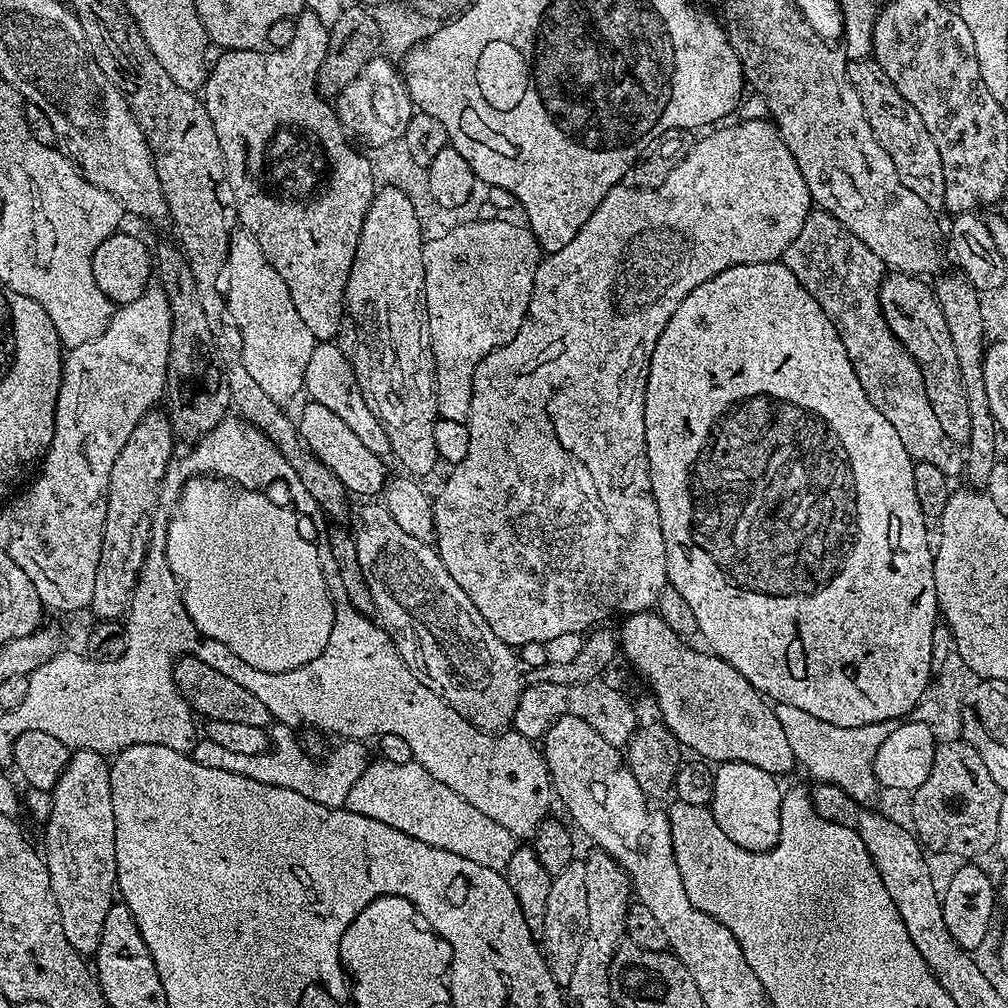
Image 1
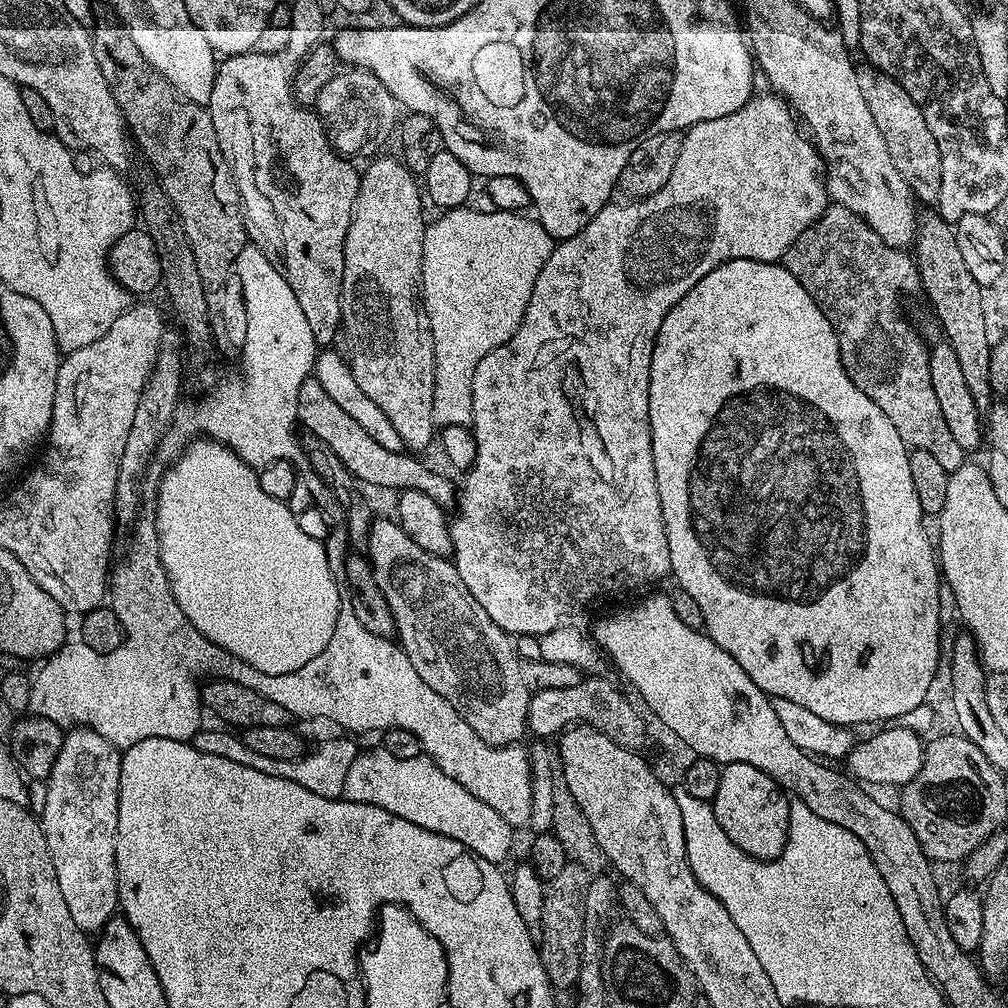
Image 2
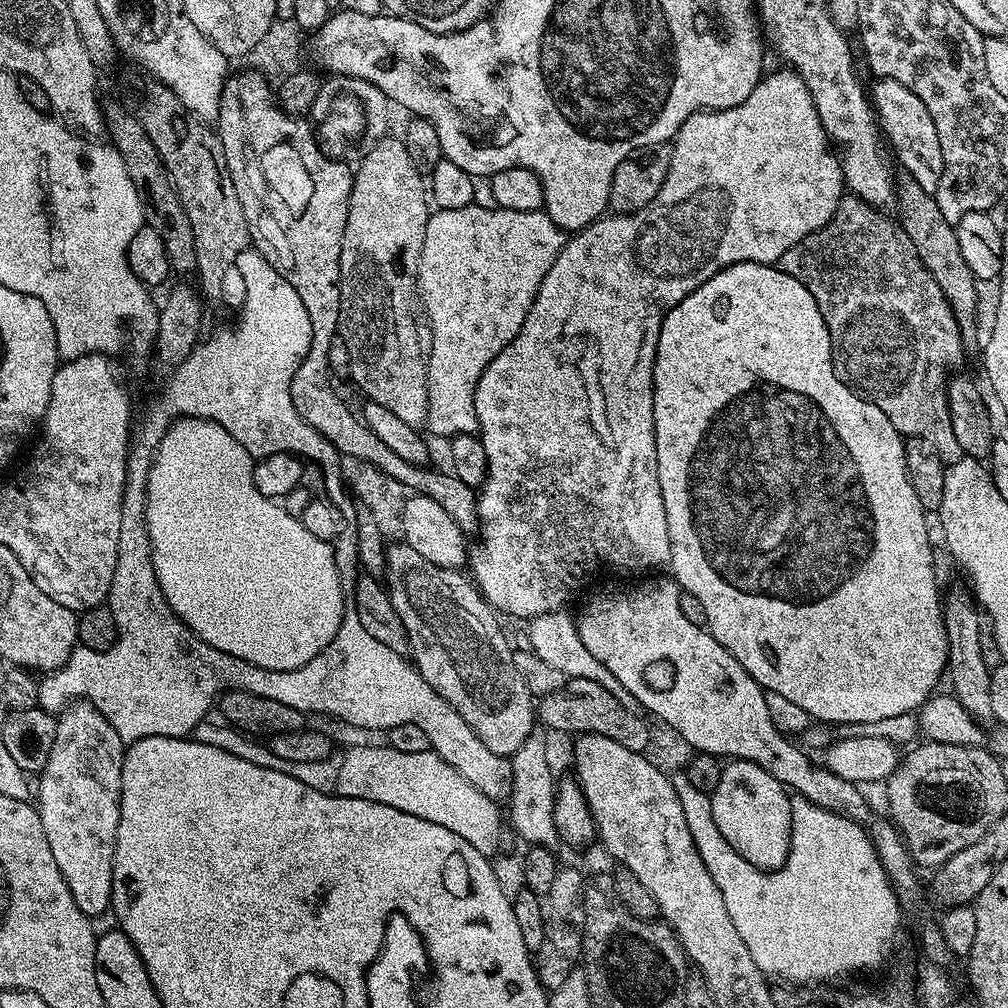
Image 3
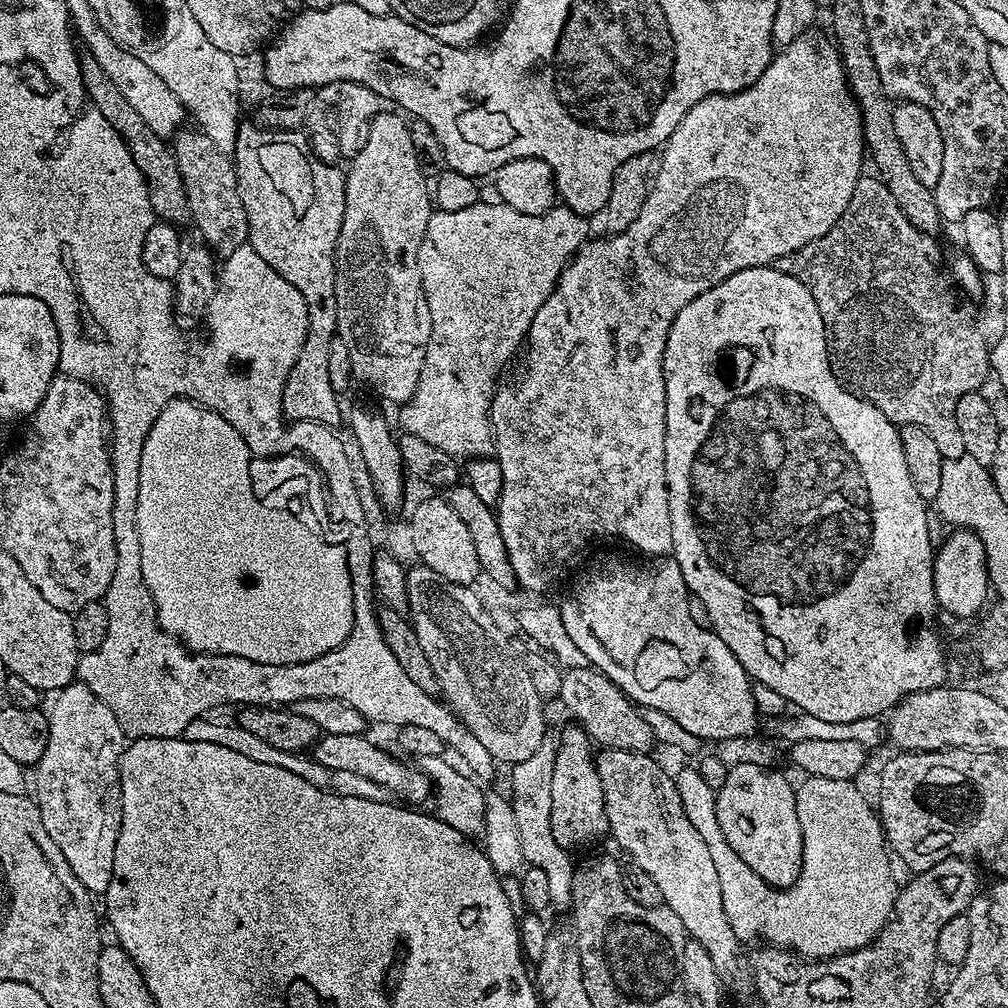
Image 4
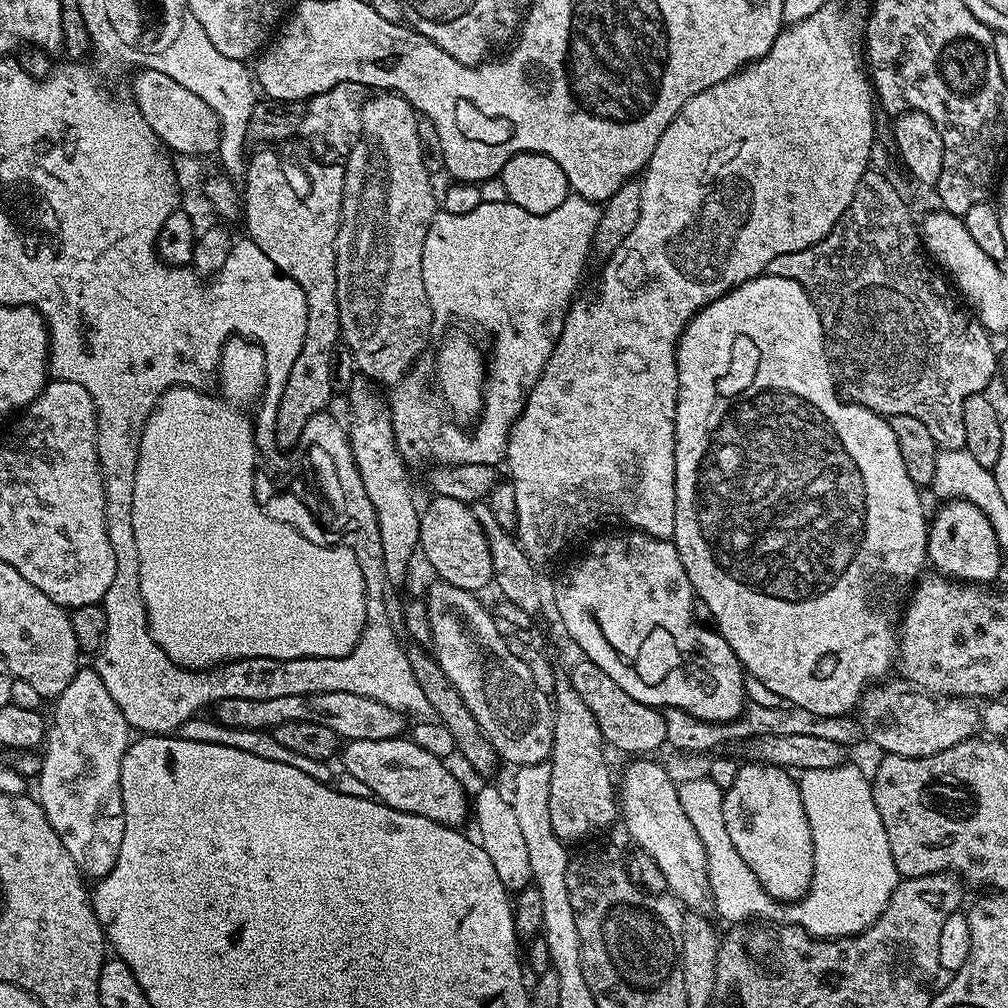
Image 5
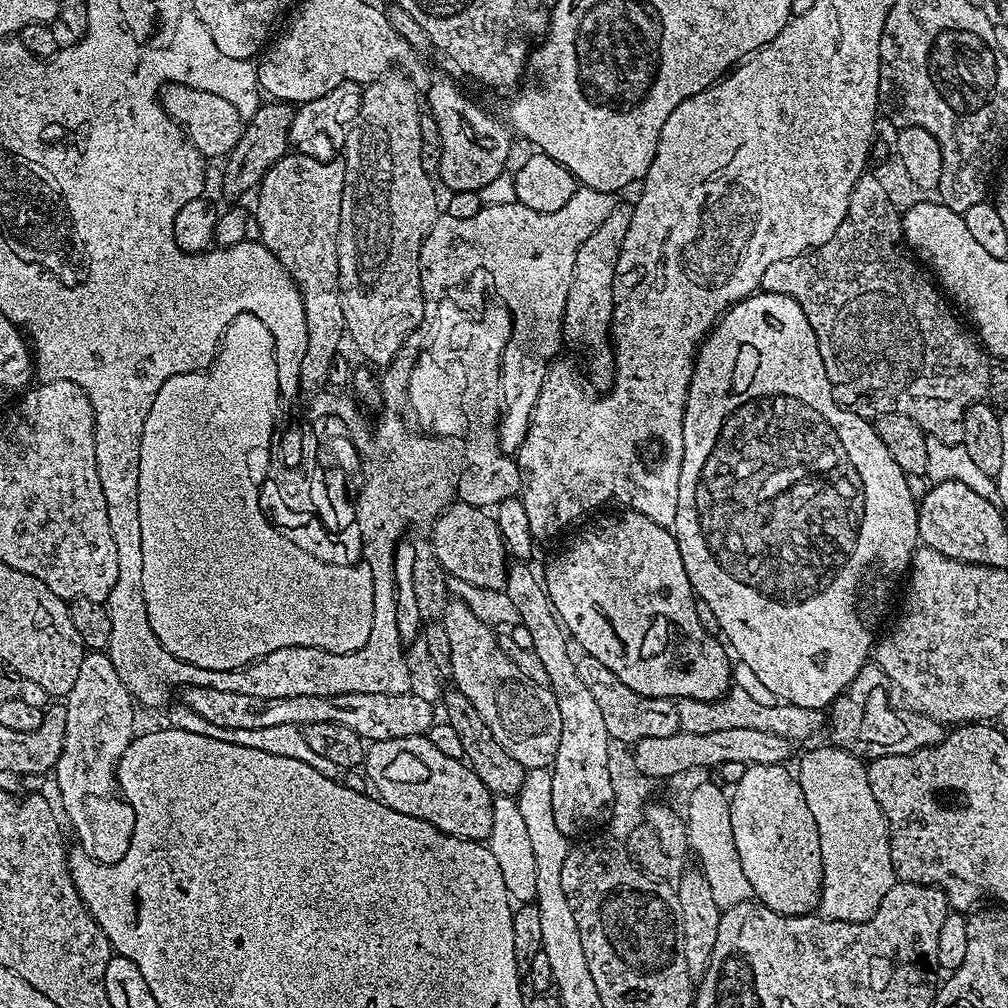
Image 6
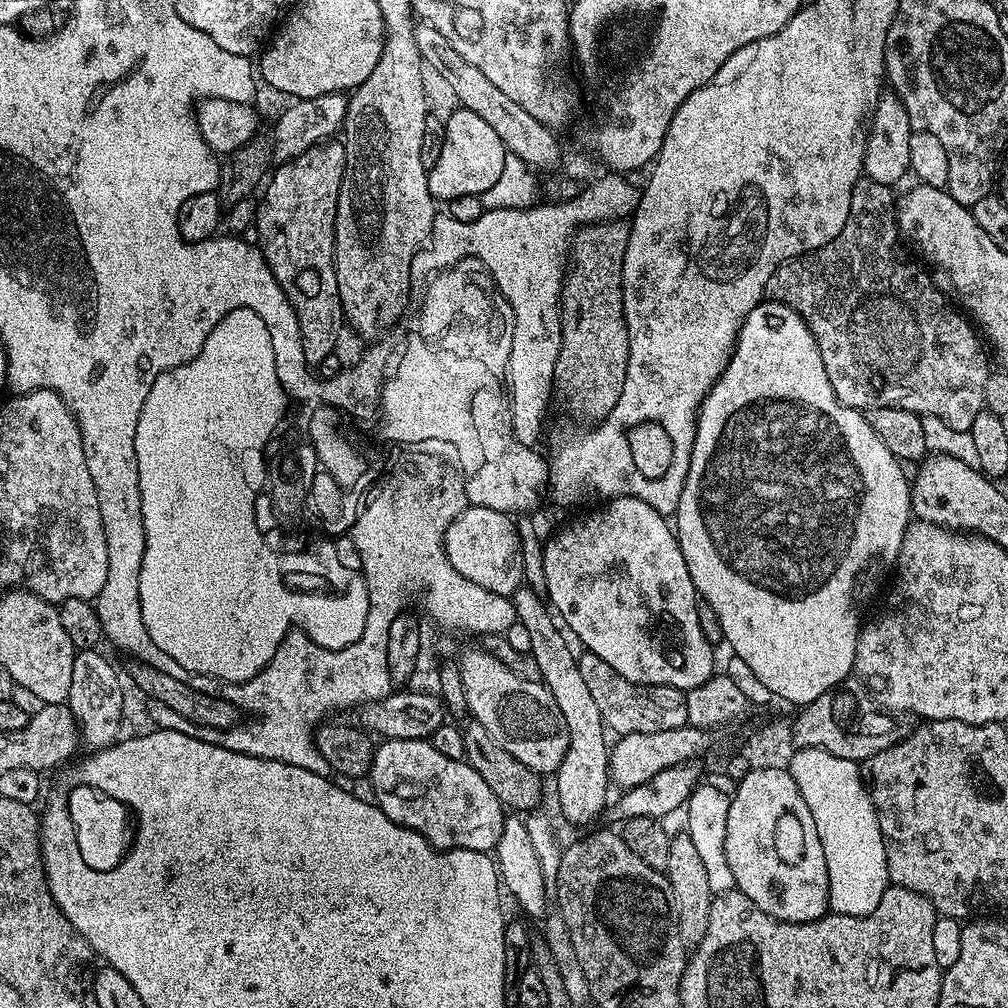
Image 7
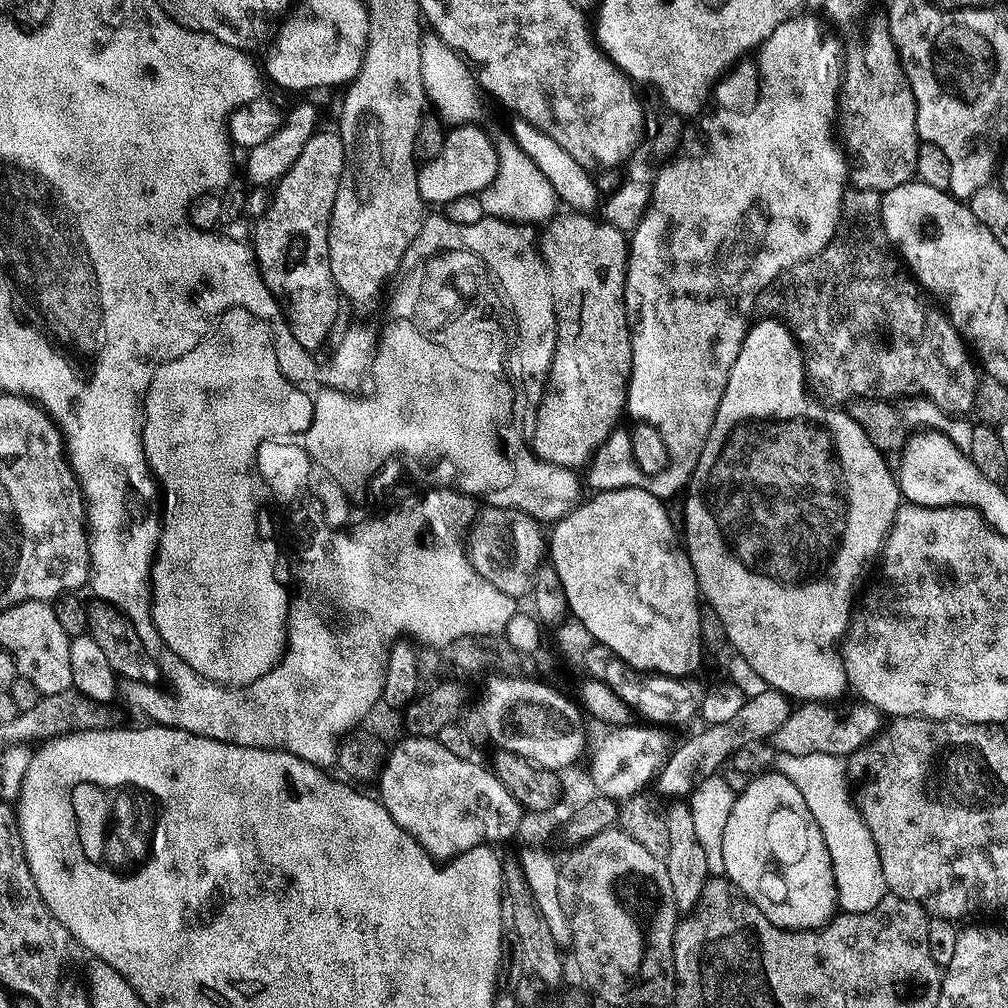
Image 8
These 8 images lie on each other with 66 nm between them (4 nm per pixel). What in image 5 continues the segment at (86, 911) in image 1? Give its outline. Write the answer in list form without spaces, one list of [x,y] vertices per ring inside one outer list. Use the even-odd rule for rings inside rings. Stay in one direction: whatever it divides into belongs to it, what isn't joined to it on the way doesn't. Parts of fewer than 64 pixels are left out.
[[[92,666],[81,667],[70,686],[55,697],[54,704],[56,709],[52,716],[50,712],[50,727],[40,761],[38,799],[50,826],[54,826],[58,838],[62,838],[62,846],[66,846],[81,873],[88,878],[103,878],[121,859],[124,847],[124,797],[120,771],[130,743],[130,729],[118,702],[110,696],[110,690],[106,690],[102,678]]]

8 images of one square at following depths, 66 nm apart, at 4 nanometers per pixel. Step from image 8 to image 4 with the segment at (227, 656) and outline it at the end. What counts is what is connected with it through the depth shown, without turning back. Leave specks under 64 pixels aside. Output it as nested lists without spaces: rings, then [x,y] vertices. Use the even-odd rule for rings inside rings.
[[[185,400],[183,404],[172,404],[172,408],[164,408],[162,414],[158,414],[146,436],[146,446],[142,446],[142,466],[138,470],[136,533],[142,558],[142,578],[154,598],[160,628],[176,637],[188,651],[206,656],[250,658],[262,663],[272,660],[270,666],[290,666],[288,660],[295,660],[297,664],[310,662],[319,657],[316,652],[320,655],[327,653],[320,648],[320,640],[344,640],[355,622],[348,552],[341,546],[320,544],[315,536],[308,535],[306,528],[300,528],[300,524],[286,521],[277,514],[264,513],[248,492],[246,461],[248,456],[244,453],[244,444],[240,444],[240,436],[236,436],[224,420],[216,420],[216,412],[200,412],[200,408],[192,408],[192,400]]]

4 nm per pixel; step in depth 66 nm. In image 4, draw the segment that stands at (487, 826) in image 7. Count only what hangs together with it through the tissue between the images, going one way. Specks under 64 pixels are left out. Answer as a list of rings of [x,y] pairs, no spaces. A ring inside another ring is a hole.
[[[330,734],[321,735],[311,749],[311,759],[316,760],[322,766],[326,766],[332,772],[338,770],[350,770],[354,774],[362,774],[362,778],[370,778],[382,785],[393,797],[401,796],[401,801],[416,806],[419,800],[429,799],[433,791],[431,780],[420,771],[419,767],[403,764],[396,756],[391,756],[384,748],[371,744],[367,735],[361,734]]]

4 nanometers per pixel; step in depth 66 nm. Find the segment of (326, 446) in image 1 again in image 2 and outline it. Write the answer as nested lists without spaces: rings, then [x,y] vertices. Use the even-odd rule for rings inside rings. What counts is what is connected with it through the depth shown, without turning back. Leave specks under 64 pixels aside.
[[[309,378],[302,382],[298,390],[298,420],[301,425],[304,424],[309,429],[311,435],[324,439],[329,444],[330,450],[341,459],[346,470],[352,472],[365,486],[373,484],[374,486],[390,487],[395,490],[418,490],[424,492],[426,498],[434,498],[438,506],[445,510],[452,510],[458,504],[458,488],[452,485],[446,477],[440,472],[435,472],[432,468],[427,468],[423,464],[421,457],[416,454],[409,454],[407,451],[391,452],[386,450],[381,443],[376,442],[354,420],[346,411],[342,410],[338,403],[334,402],[326,390],[322,388],[315,378]]]

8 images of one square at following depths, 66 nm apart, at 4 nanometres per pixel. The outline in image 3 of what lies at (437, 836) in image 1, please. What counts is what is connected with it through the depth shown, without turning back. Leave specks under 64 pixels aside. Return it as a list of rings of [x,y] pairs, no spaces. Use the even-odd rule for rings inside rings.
[[[360,744],[350,749],[335,769],[335,795],[382,802],[382,806],[414,814],[415,819],[438,822],[438,826],[446,826],[446,830],[458,834],[458,838],[466,838],[474,850],[489,858],[495,857],[500,848],[500,839],[504,836],[501,805],[486,798],[478,786],[470,786],[470,782],[437,752],[408,754],[389,746],[379,748],[376,744]]]

